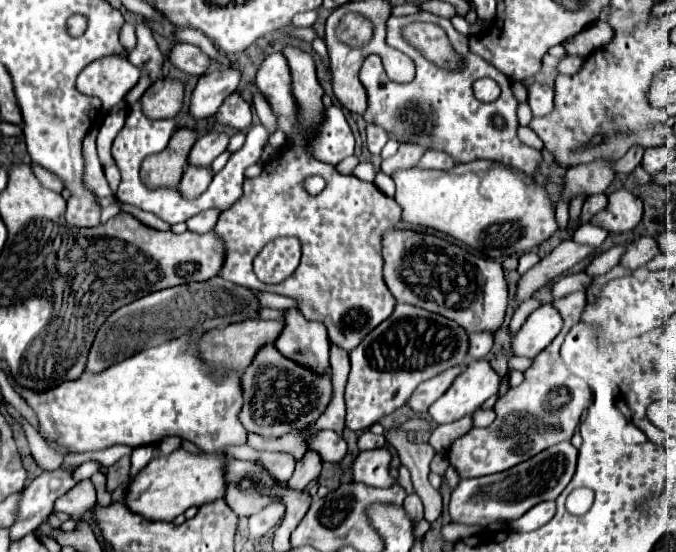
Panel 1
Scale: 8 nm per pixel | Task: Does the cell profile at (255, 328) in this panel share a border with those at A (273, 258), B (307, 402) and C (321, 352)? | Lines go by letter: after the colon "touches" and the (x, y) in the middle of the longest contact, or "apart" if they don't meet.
A: apart
B: touches (257, 353)
C: touches (280, 332)

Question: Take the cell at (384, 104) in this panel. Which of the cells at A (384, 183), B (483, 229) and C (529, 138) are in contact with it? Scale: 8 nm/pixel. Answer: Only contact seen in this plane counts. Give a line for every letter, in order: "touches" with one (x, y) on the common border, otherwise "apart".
A: apart
B: touches (500, 163)
C: touches (526, 143)

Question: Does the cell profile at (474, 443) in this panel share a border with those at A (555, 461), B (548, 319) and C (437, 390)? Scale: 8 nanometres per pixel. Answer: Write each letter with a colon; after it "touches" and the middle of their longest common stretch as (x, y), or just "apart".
A: touches (517, 463)
B: touches (558, 332)
C: apart

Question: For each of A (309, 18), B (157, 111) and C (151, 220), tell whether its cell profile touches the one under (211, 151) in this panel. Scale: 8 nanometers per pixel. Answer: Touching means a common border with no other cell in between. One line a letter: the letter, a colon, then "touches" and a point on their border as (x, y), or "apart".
A: apart
B: apart
C: apart

